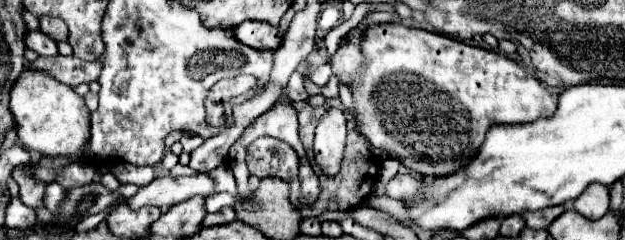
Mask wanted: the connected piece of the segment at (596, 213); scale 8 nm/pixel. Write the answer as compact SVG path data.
M593 183L579 195L579 199L573 201L573 209L581 213L587 219L601 219L609 211L609 187L603 187L601 183Z

